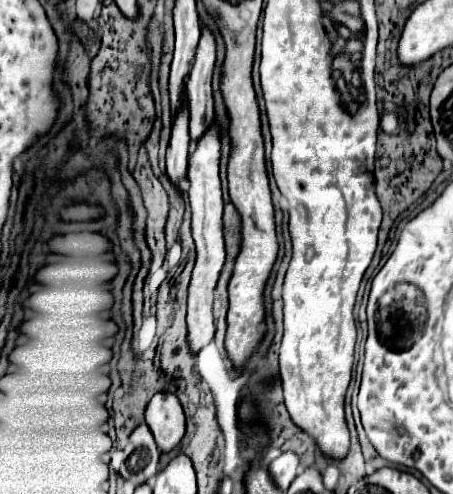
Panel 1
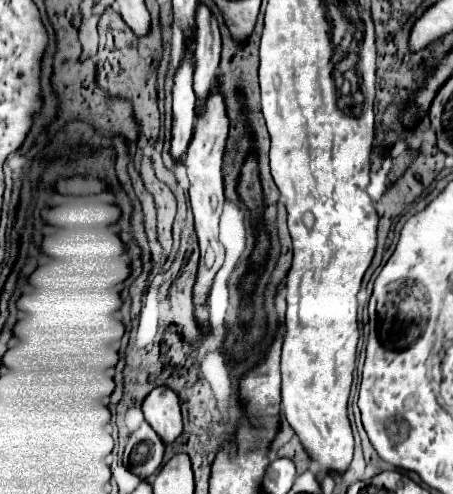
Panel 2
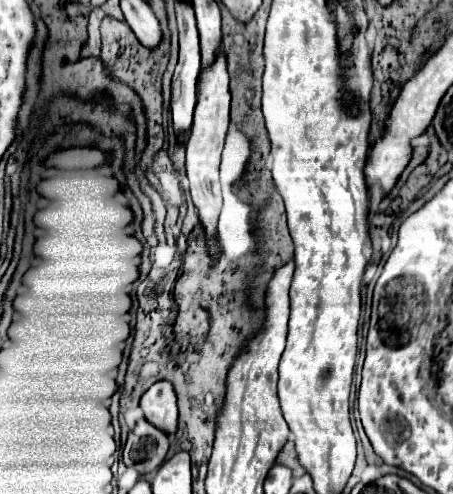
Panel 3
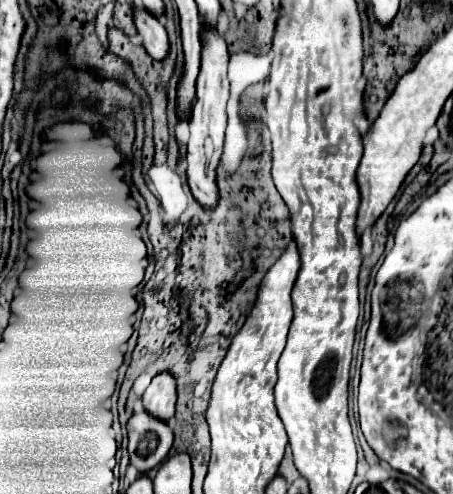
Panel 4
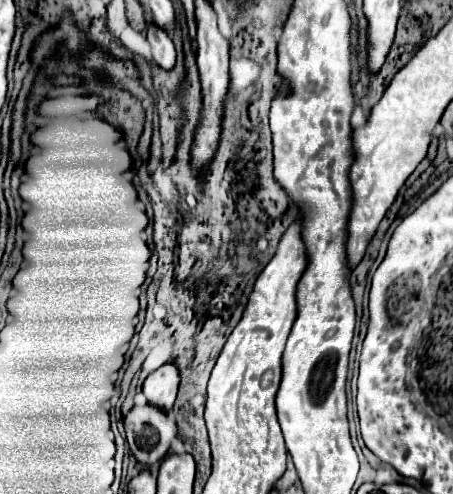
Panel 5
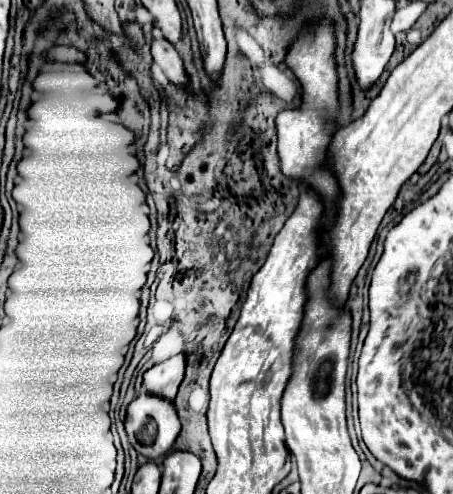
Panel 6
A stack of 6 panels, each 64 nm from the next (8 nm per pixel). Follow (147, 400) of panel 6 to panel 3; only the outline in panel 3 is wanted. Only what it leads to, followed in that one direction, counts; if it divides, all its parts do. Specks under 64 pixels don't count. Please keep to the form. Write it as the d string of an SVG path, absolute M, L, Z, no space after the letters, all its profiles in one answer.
M140 418L132 432L128 434L124 446L124 460L132 460L134 468L140 474L148 474L156 470L170 448L170 438L166 432L150 424L146 418Z

